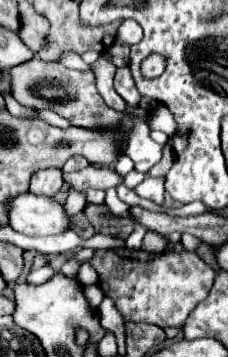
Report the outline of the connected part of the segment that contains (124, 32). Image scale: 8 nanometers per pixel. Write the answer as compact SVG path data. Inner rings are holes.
M126 19L120 25L115 43L124 45L124 46L132 46L138 43L143 36L143 30L141 26L133 19ZM136 37L136 41L134 39Z

